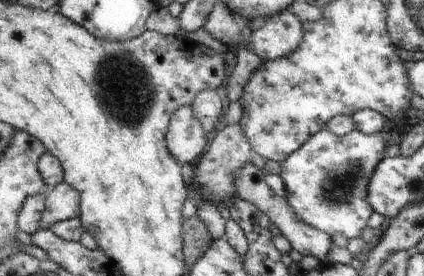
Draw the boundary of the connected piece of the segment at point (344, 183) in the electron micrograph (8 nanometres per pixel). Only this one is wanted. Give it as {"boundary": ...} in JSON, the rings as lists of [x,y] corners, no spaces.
{"boundary":[[[329,129],[317,133],[307,145],[281,162],[283,171],[279,175],[289,207],[303,223],[331,237],[361,237],[374,212],[368,200],[369,185],[377,166],[385,159],[386,149],[381,134],[366,134],[357,129],[343,137]]]}

